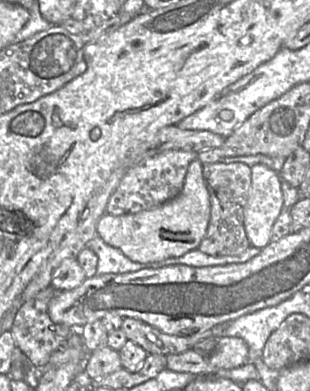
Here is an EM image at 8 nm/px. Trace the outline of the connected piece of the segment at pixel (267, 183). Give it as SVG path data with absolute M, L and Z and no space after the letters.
M264 164L253 165L251 167L251 187L244 211L244 227L251 246L263 249L271 242L273 224L283 209L279 174Z

